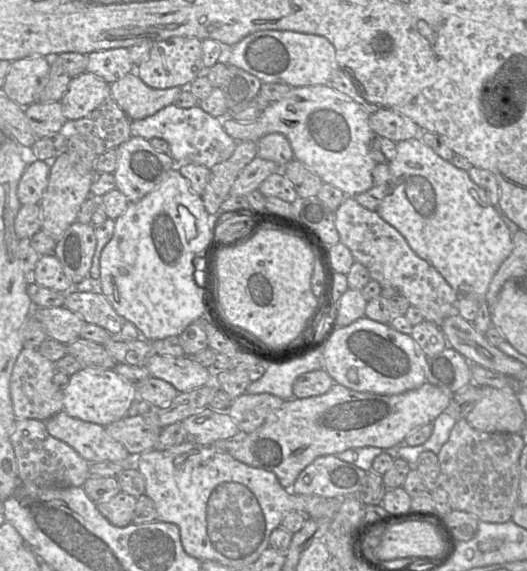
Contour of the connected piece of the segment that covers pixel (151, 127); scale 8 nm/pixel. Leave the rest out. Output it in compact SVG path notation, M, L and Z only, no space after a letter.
M168 105L152 116L133 120L130 131L134 137L147 140L161 138L168 142L175 166L198 164L211 169L214 165L227 160L237 145L237 141L224 130L222 118L210 115L199 105L191 108Z

